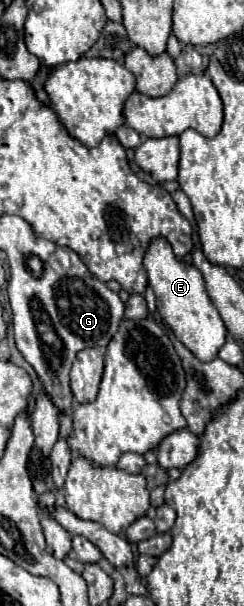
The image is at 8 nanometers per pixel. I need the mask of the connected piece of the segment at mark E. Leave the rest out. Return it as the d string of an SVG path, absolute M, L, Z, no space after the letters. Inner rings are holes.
M164 238L152 240L144 256L144 268L148 272L150 288L156 294L156 306L162 322L200 362L214 360L226 342L226 326L206 294L202 274L192 264L178 260Z

